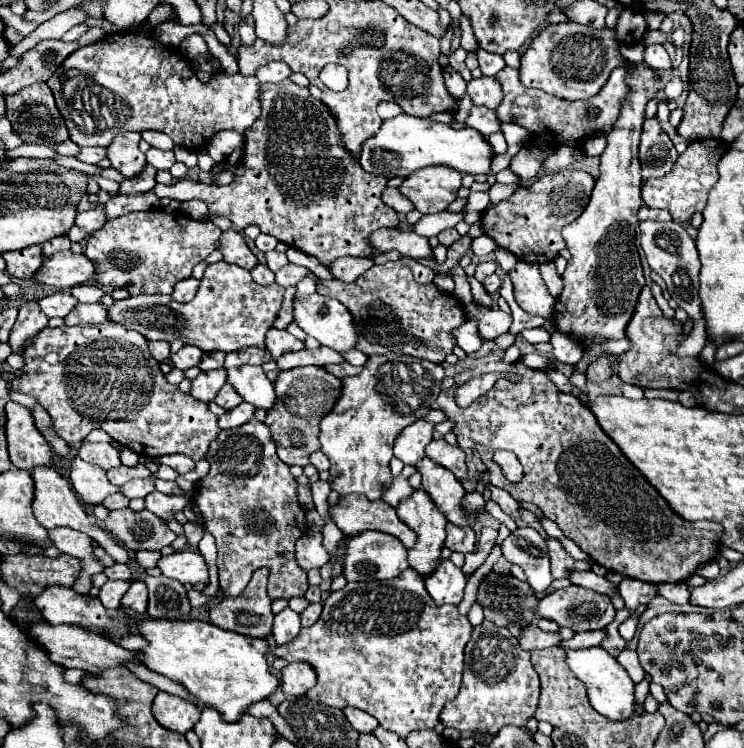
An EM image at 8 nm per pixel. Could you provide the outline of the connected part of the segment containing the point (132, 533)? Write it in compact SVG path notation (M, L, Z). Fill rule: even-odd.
M112 510L106 520L106 530L114 534L128 550L162 550L176 540L168 524L148 510Z

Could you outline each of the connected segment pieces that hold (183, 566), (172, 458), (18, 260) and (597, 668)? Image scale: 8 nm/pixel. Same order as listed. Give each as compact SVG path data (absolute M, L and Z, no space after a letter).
M182 550L182 552L174 552L170 556L162 556L158 560L158 568L162 570L164 576L168 578L176 578L182 584L200 584L200 582L208 582L210 574L208 574L208 564L204 562L204 558L198 552L190 552L190 550Z
M170 454L170 456L160 456L158 458L160 464L166 464L170 468L174 468L178 474L186 474L190 470L194 470L194 462L192 458L184 456L184 454Z
M34 244L32 248L22 248L16 252L4 252L2 258L6 260L6 272L20 280L30 280L34 272L42 266L42 248Z
M578 648L578 650L566 650L566 664L574 672L576 678L580 678L588 688L590 704L596 712L610 720L624 720L632 714L634 706L634 682L628 676L628 672L618 664L614 656L610 656L604 648Z

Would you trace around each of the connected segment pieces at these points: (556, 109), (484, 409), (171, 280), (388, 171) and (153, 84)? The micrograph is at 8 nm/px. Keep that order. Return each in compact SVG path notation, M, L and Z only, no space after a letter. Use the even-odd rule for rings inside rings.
M504 66L496 74L496 80L502 84L502 90L504 90L504 98L502 98L500 106L496 108L500 122L520 124L520 126L528 128L530 132L534 132L534 136L538 140L550 142L550 144L562 144L562 140L580 140L588 134L610 132L612 124L616 122L616 116L620 114L620 104L628 98L624 66L612 70L608 82L602 86L602 90L596 96L592 96L588 100L576 100L576 102L560 100L546 92L522 86L522 82L518 80L518 70L508 68L508 66Z
M502 362L478 364L472 370L456 374L456 386L450 390L442 390L432 408L444 410L446 416L456 422L454 434L458 436L458 446L462 450L476 450L480 454L486 468L490 470L492 486L504 488L518 502L536 504L550 520L558 524L566 538L574 540L580 550L584 550L596 564L604 566L608 572L618 572L622 576L644 580L650 584L678 584L694 576L700 566L716 560L722 536L720 522L688 522L676 512L672 512L670 504L656 492L656 488L652 488L652 484L648 484L644 474L626 460L622 450L600 428L590 408L584 406L578 398L560 392L544 372L524 368L520 362L512 366L506 366ZM486 372L518 374L520 382L500 378L468 408L460 408L454 400L456 388ZM496 450L510 450L516 454L518 462L524 468L524 476L520 482L510 482L504 476L502 468L492 460Z
M152 208L110 220L86 240L84 254L96 264L98 282L136 294L170 294L178 280L192 276L192 268L212 250L222 230L210 220L192 220L182 212Z
M400 114L396 118L384 120L378 134L368 138L360 150L360 166L374 176L410 176L416 168L432 166L432 164L446 164L456 168L458 172L466 174L488 174L490 160L494 150L484 136L474 128L452 128L442 122L434 122L430 118L414 118L408 114Z
M134 32L108 34L98 44L84 46L76 50L60 68L56 76L46 82L56 98L58 110L70 130L70 138L78 146L108 146L118 132L144 132L158 130L168 134L178 146L188 150L198 150L208 144L208 140L222 130L234 130L246 138L248 128L260 118L260 82L254 76L226 74L218 70L212 74L208 84L200 82L192 64L184 58L182 50L164 46L154 36L142 36Z

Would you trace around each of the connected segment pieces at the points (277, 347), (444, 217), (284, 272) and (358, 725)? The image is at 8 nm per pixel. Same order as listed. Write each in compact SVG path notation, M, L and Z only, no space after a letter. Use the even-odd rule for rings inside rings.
M272 328L272 330L268 330L268 336L266 336L266 348L270 350L270 354L274 358L280 358L286 352L302 350L304 348L304 342L300 342L298 338L294 338L288 330Z
M450 212L426 214L426 216L422 216L422 218L414 224L414 232L416 232L416 234L422 234L422 236L426 236L426 238L438 236L442 230L454 228L460 220L462 220L462 212L460 212L460 214L450 214Z
M286 264L284 268L280 268L276 272L276 284L288 288L288 286L296 286L302 278L314 278L314 282L318 283L322 278L318 278L312 270L304 268L304 266L296 266L296 264Z
M346 706L344 714L348 718L348 722L352 724L352 728L356 728L358 732L374 732L378 728L378 720L372 718L368 712L354 708L354 706Z

